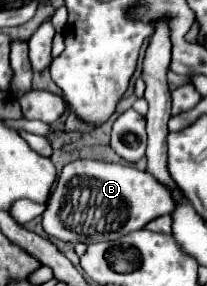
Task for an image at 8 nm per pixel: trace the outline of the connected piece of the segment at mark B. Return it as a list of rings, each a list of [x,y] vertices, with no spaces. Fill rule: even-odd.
[[[78,159],[62,169],[46,211],[42,213],[42,227],[60,241],[90,245],[116,241],[130,231],[142,229],[152,219],[172,213],[174,207],[170,187],[156,181],[148,171],[138,171],[130,165]]]

